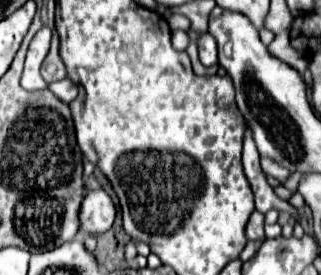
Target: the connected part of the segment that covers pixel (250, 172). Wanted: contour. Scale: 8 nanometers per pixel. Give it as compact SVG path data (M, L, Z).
M247 126L243 140L242 151L242 165L245 170L245 176L251 184L251 190L255 194L255 210L261 212L261 214L267 214L269 210L277 210L277 212L291 212L295 218L297 218L297 210L281 200L275 190L271 188L271 184L267 182L267 176L261 168L261 162L259 162L259 152L255 148L255 142L251 138L251 128Z

